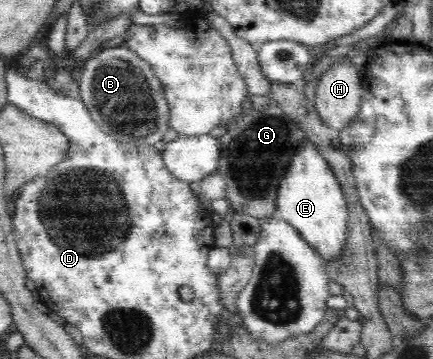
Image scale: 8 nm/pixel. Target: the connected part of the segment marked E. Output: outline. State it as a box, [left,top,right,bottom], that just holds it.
[277,139,350,263]

